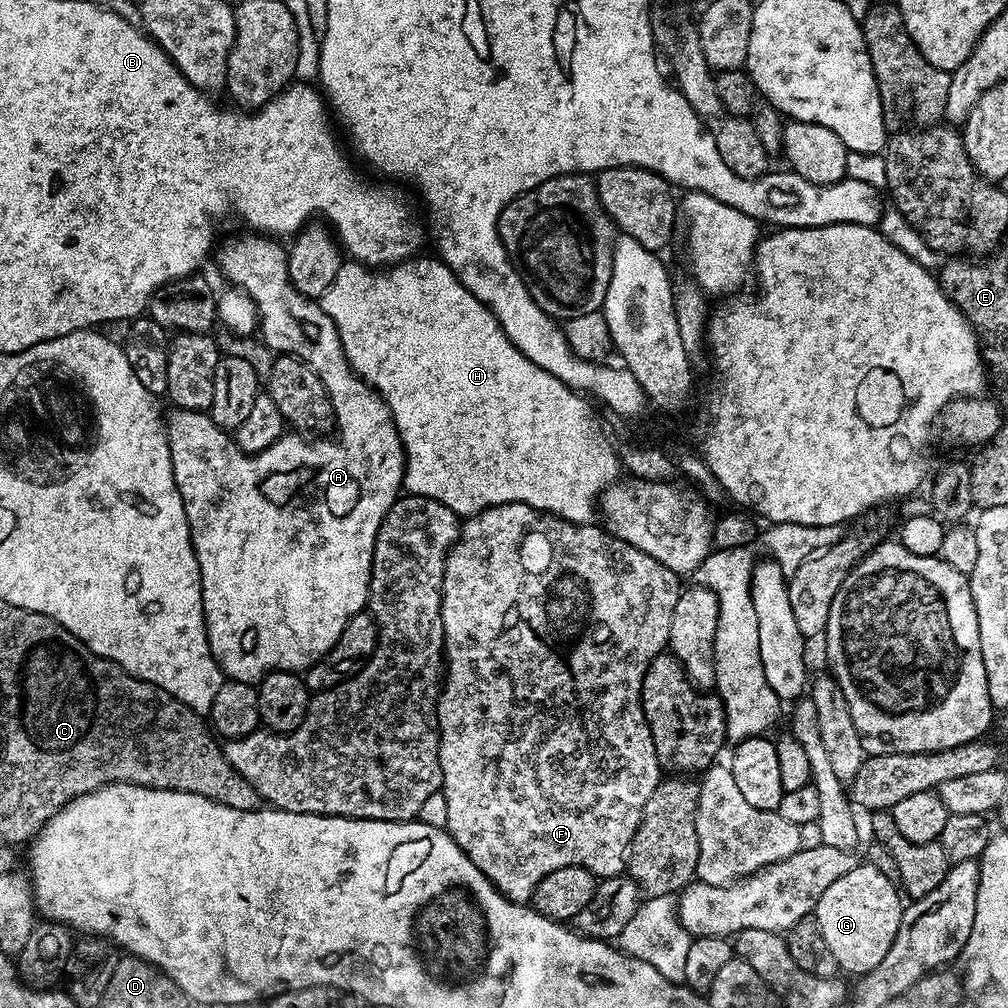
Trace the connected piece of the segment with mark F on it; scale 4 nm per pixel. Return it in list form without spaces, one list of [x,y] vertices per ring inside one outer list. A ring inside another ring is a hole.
[[[525,504],[494,506],[493,508],[487,508],[485,512],[480,512],[477,516],[467,517],[463,521],[460,537],[452,545],[452,549],[449,550],[444,563],[440,613],[442,614],[442,626],[444,627],[444,663],[446,671],[442,677],[440,698],[436,701],[436,727],[440,734],[440,769],[444,779],[442,791],[446,798],[446,822],[448,823],[446,831],[449,836],[454,838],[457,846],[468,855],[470,862],[474,862],[474,866],[478,866],[478,870],[482,870],[482,874],[486,874],[486,878],[490,878],[492,885],[507,900],[511,900],[513,904],[528,904],[538,886],[538,882],[542,882],[542,878],[546,878],[546,874],[550,874],[558,866],[561,868],[566,866],[589,868],[598,878],[621,875],[628,863],[628,848],[632,845],[634,834],[642,822],[642,810],[646,806],[646,798],[650,798],[650,794],[654,794],[654,790],[662,779],[658,754],[654,750],[654,738],[650,734],[650,726],[646,722],[642,710],[640,691],[642,690],[642,678],[646,674],[650,662],[655,656],[659,656],[661,652],[668,648],[670,622],[674,618],[674,606],[678,606],[678,598],[682,591],[681,577],[677,573],[670,571],[666,566],[662,566],[662,562],[650,558],[650,554],[630,546],[626,541],[618,539],[617,536],[612,535],[603,527],[600,527],[601,529],[596,527],[595,523],[571,524],[569,520],[564,520],[561,516],[551,512],[539,512],[537,508],[531,508]]]

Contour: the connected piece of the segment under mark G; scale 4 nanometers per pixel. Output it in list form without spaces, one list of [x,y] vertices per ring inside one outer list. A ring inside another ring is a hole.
[[[864,862],[838,878],[819,898],[814,919],[843,973],[864,975],[886,958],[901,925],[904,901],[900,896],[901,891],[894,882]]]

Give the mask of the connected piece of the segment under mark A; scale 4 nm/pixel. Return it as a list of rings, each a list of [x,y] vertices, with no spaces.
[[[267,234],[248,235],[252,236],[244,236],[241,240],[232,240],[229,244],[221,246],[220,272],[228,279],[229,285],[242,289],[255,302],[259,339],[273,353],[297,356],[305,364],[309,364],[322,378],[322,382],[328,390],[328,398],[332,401],[334,436],[337,436],[337,440],[328,440],[332,438],[305,438],[300,434],[285,434],[266,450],[249,454],[237,446],[235,439],[227,431],[212,421],[208,412],[176,408],[172,410],[172,413],[167,413],[166,416],[174,482],[178,486],[178,494],[184,503],[186,522],[192,539],[192,549],[196,555],[198,570],[200,571],[200,589],[202,590],[204,625],[208,635],[208,645],[221,672],[227,679],[255,685],[263,680],[269,672],[300,674],[311,668],[321,656],[332,649],[334,642],[338,642],[342,630],[346,630],[346,622],[350,622],[350,618],[354,618],[354,614],[365,611],[368,603],[372,555],[374,554],[374,542],[378,534],[378,526],[382,526],[390,506],[398,499],[398,493],[404,483],[404,461],[406,457],[400,435],[396,429],[396,423],[386,406],[386,402],[376,393],[376,389],[365,382],[348,364],[334,322],[324,313],[324,310],[320,308],[319,303],[313,297],[303,296],[292,284],[292,280],[288,276],[288,254],[285,245],[280,245],[283,243],[279,239]]]

